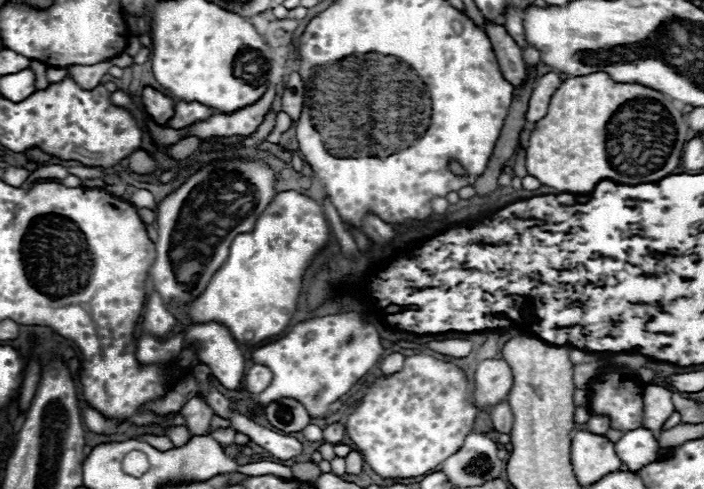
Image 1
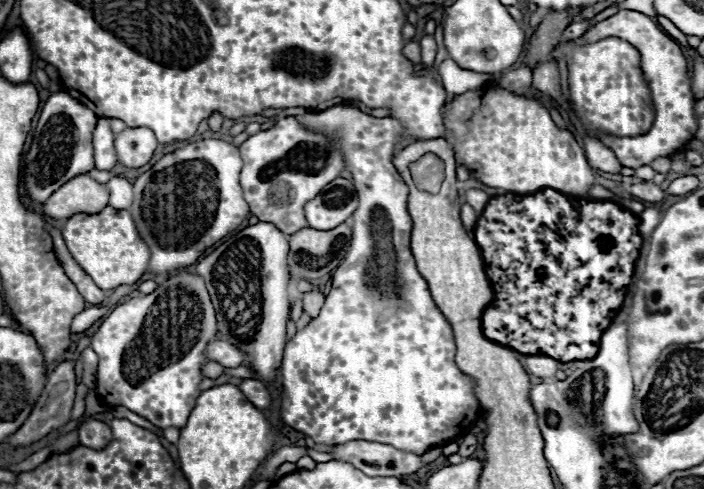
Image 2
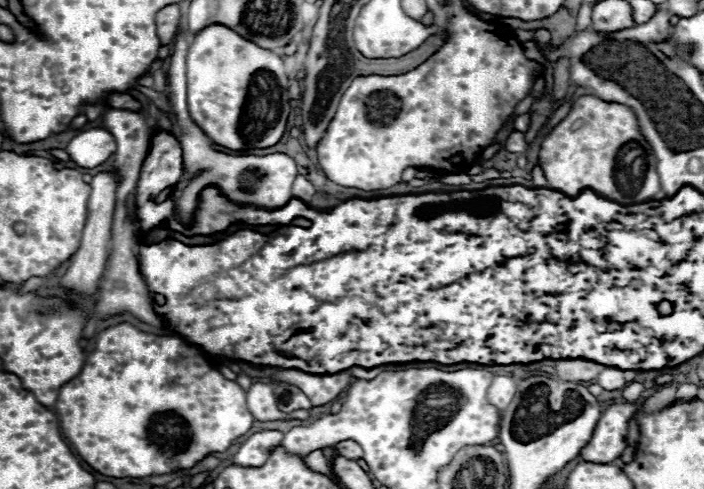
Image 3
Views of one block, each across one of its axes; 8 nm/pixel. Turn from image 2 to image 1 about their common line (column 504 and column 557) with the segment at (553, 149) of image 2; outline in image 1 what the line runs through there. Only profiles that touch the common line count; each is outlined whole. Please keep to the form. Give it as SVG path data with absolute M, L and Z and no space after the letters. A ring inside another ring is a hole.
M604 72L574 76L562 82L550 100L548 114L534 124L530 144L526 148L526 170L544 186L570 194L588 194L600 180L614 180L628 186L656 182L680 166L686 138L688 126L684 124L684 116L674 102L666 98L666 94L638 84L614 82Z

